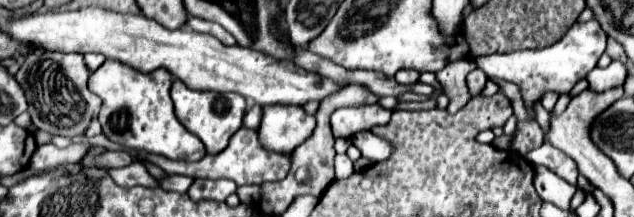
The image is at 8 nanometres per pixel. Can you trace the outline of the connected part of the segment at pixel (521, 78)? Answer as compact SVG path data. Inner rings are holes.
M596 20L588 22L576 22L562 40L558 40L554 46L546 46L540 50L520 50L520 52L510 52L510 54L494 54L494 56L482 56L476 58L476 64L488 74L488 76L498 76L508 82L514 82L520 86L524 106L528 110L528 116L534 120L534 106L544 98L546 92L556 92L556 94L568 94L576 82L580 82L600 60L602 52L606 48L606 34L600 28Z

